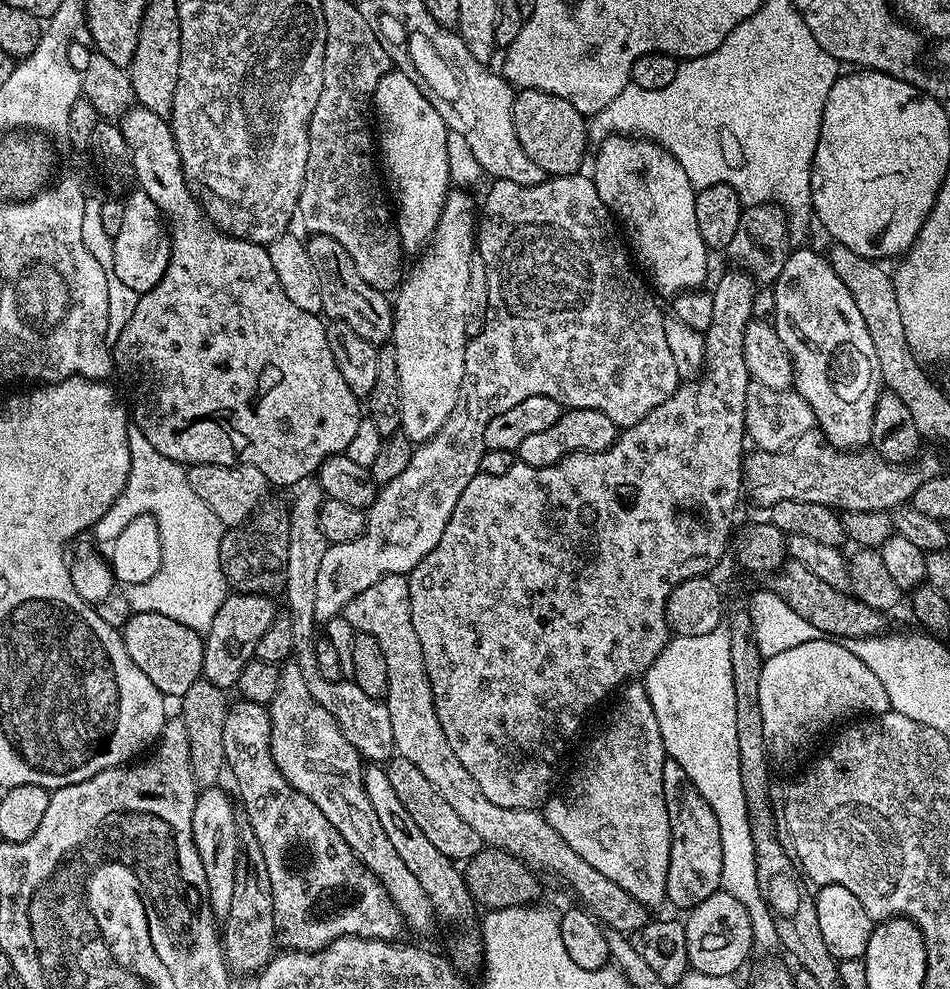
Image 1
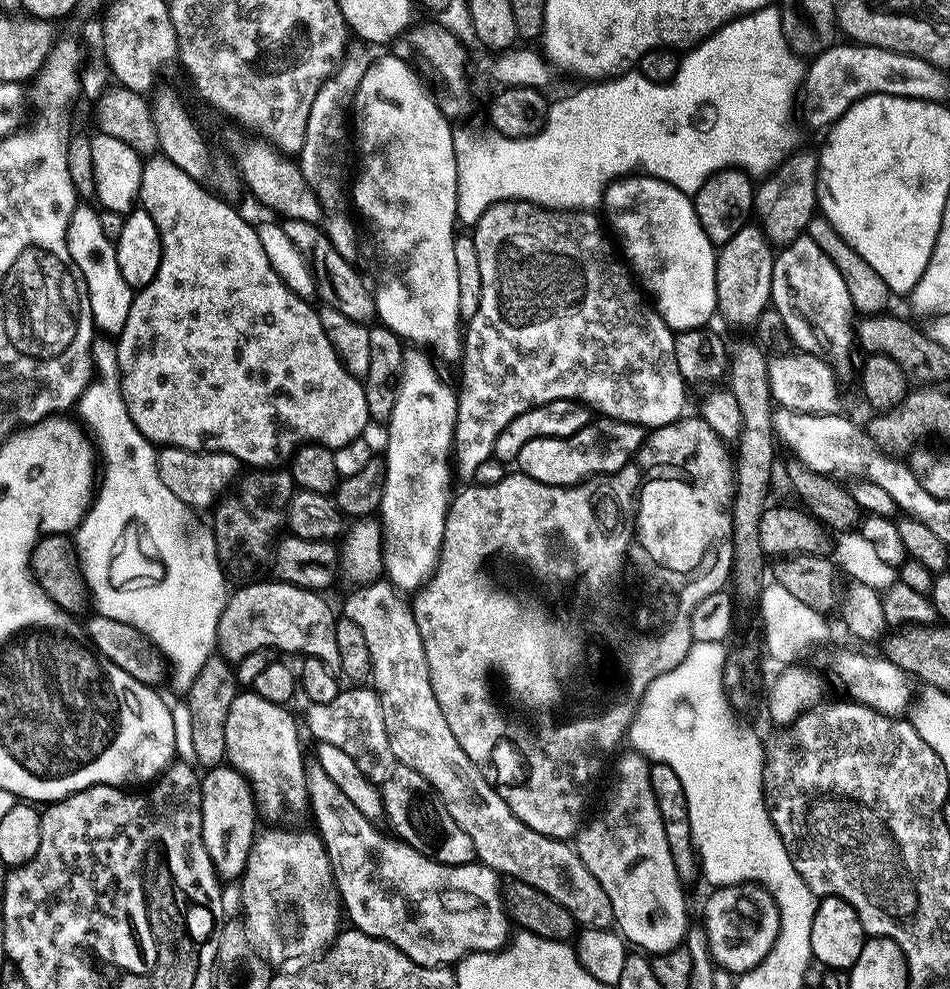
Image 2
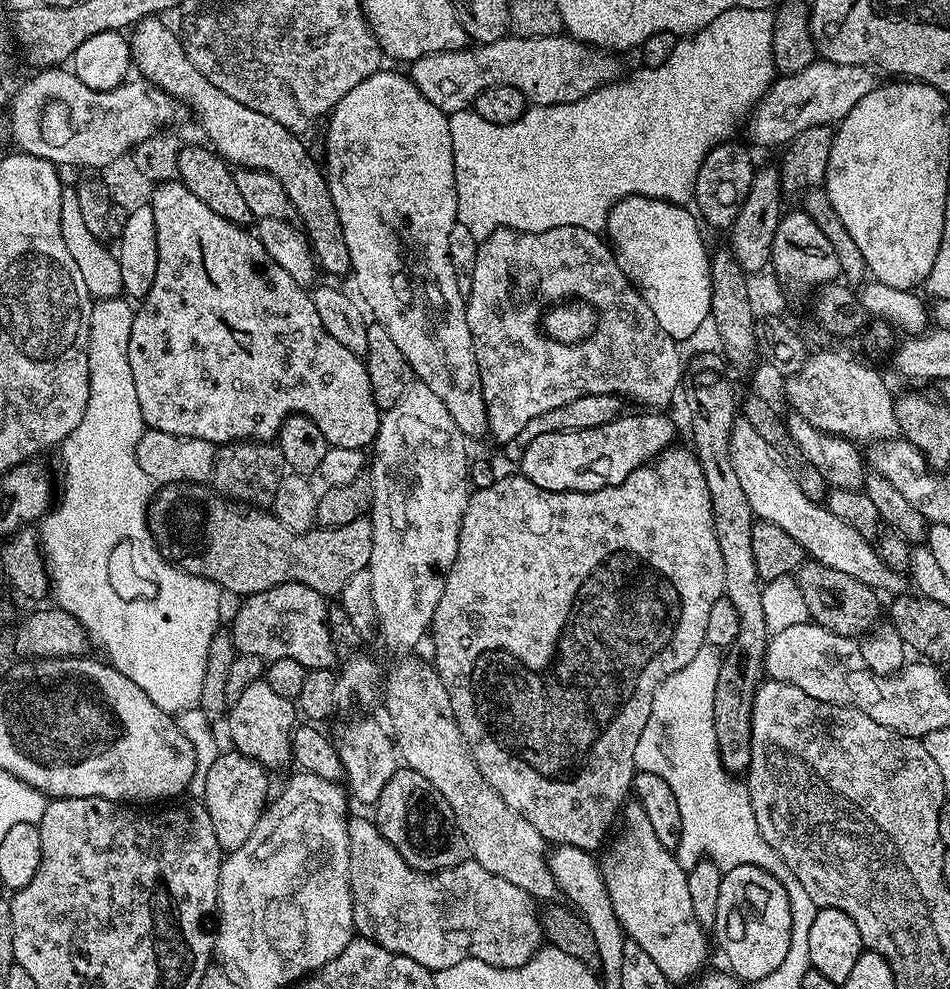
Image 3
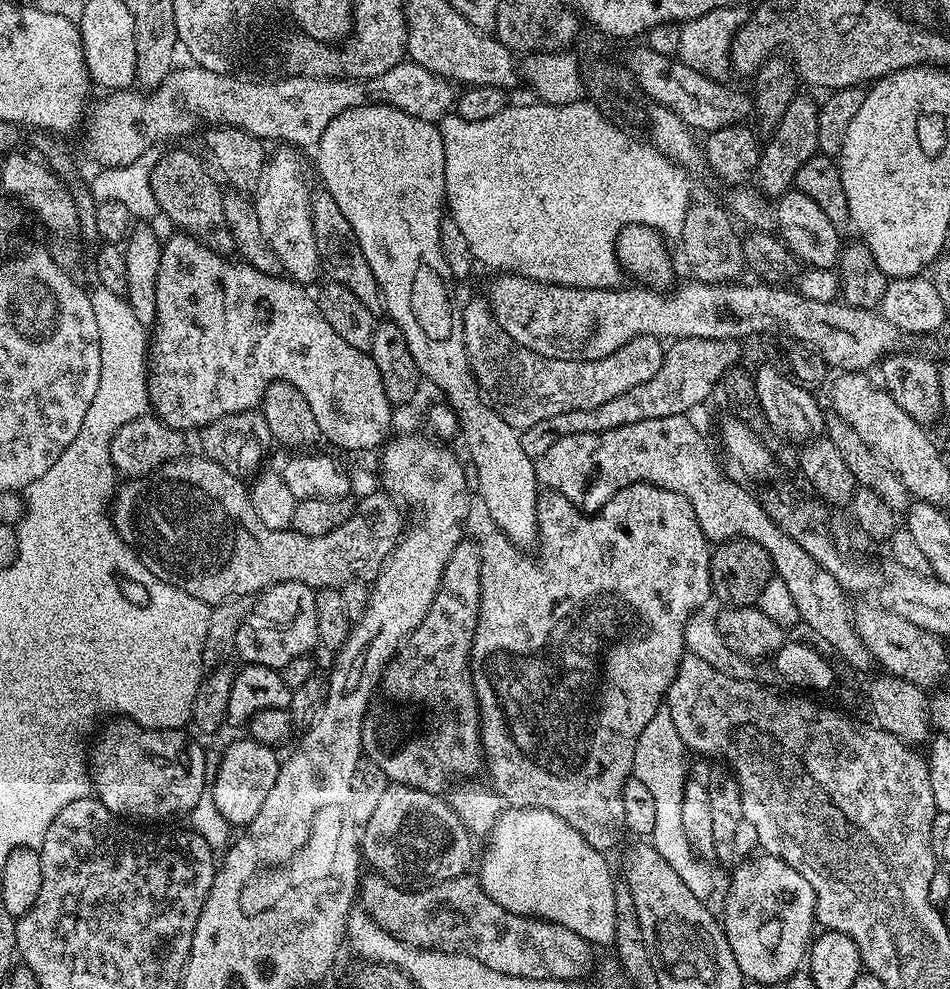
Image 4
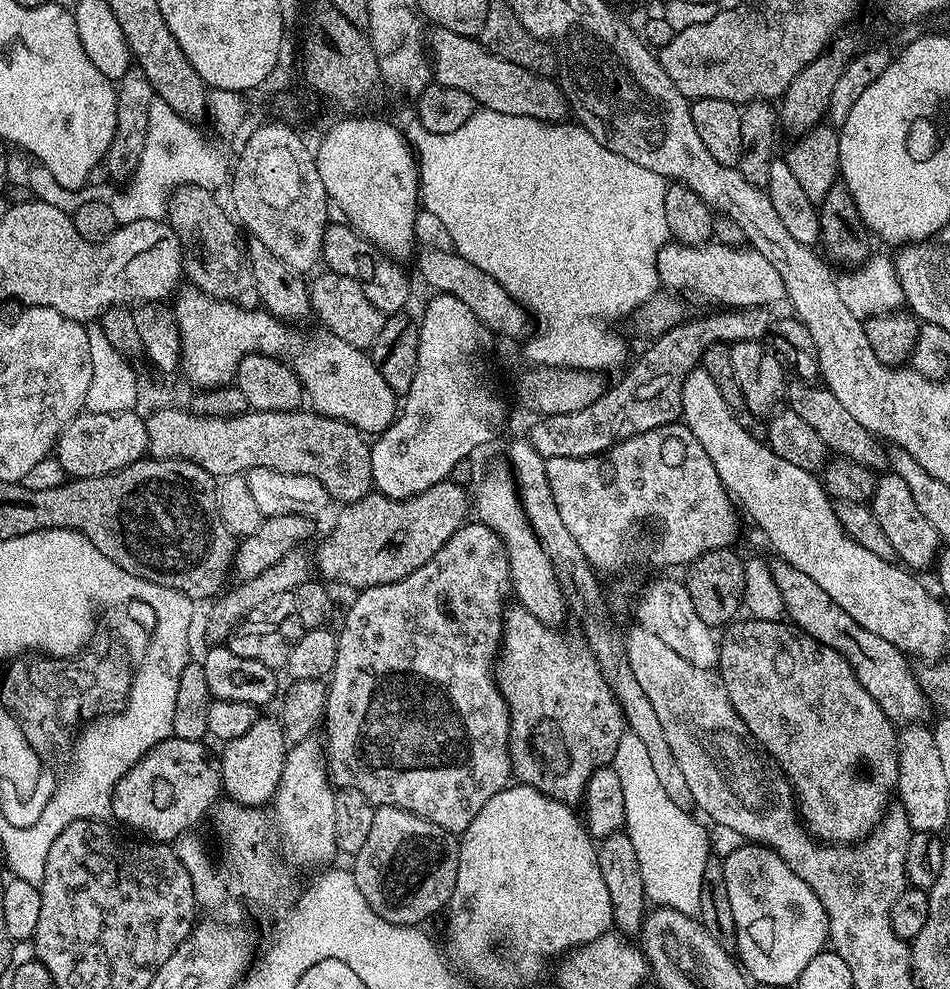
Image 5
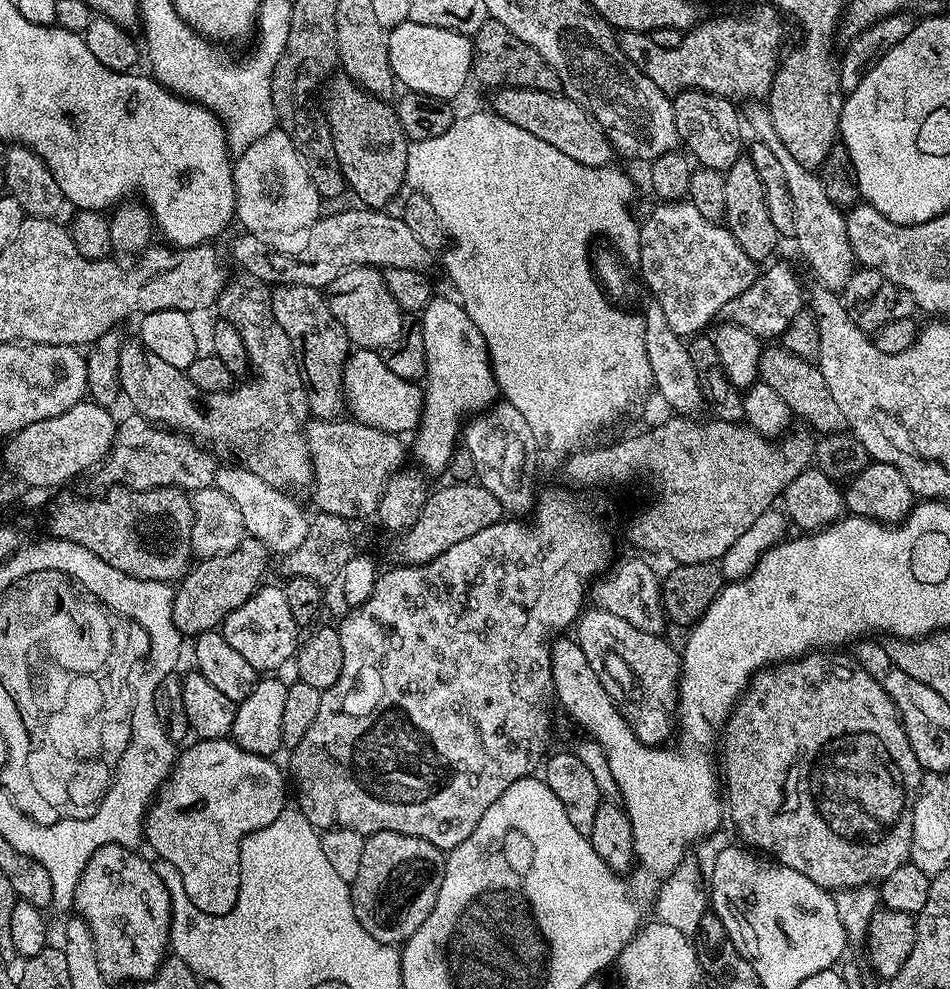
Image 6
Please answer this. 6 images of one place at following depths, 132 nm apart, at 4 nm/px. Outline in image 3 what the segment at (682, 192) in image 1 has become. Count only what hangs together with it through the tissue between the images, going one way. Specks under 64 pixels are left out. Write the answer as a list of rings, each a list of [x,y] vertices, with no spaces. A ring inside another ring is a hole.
[[[627,196],[612,207],[606,225],[606,236],[616,254],[618,266],[626,274],[628,281],[640,291],[654,318],[658,318],[660,329],[677,342],[690,339],[704,323],[707,325],[712,311],[710,248],[704,245],[704,236],[700,233],[701,225],[697,217],[691,211],[688,213],[688,210],[687,207],[671,204],[669,200]]]

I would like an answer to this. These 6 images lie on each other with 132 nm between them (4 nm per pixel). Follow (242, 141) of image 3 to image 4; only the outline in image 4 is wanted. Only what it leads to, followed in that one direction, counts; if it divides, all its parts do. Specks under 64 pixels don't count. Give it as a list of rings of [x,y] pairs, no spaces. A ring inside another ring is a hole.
[[[323,190],[312,196],[312,221],[314,222],[314,238],[318,242],[320,255],[320,271],[325,277],[350,290],[362,306],[376,310],[381,307],[380,287],[370,270],[370,262],[362,254],[356,241],[354,230],[350,230],[350,222],[346,222],[346,214],[338,210],[338,202],[330,198],[330,194]]]

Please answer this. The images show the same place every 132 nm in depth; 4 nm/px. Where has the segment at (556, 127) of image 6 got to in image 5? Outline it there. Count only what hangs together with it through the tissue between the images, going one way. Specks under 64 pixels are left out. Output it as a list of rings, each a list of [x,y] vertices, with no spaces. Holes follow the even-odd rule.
[[[433,27],[432,31],[432,54],[430,50],[431,75],[435,83],[442,86],[450,86],[454,90],[466,90],[476,99],[481,109],[489,108],[498,114],[518,114],[522,118],[534,118],[535,120],[547,120],[560,122],[569,115],[570,105],[564,99],[564,91],[555,79],[547,76],[539,76],[530,70],[522,70],[522,66],[514,66],[514,62],[506,62],[506,58],[498,58],[493,52],[487,52],[479,42],[479,39],[454,34],[445,28]]]

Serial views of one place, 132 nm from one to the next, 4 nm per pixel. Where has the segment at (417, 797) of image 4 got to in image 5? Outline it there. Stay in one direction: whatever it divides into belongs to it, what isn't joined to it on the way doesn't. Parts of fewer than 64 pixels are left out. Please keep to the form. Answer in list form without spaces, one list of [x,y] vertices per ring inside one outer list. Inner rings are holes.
[[[381,804],[375,809],[370,834],[354,855],[350,871],[358,890],[362,892],[362,898],[366,898],[369,906],[382,919],[391,924],[420,926],[435,912],[443,913],[447,909],[448,899],[454,894],[454,878],[458,876],[459,853],[459,839],[442,826],[413,812]]]

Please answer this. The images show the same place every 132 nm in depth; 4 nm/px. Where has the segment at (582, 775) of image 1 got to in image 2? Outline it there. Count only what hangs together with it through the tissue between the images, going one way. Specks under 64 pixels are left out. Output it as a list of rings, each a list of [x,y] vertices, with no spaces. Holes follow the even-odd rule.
[[[635,750],[629,753],[616,764],[616,781],[608,792],[604,809],[577,831],[574,847],[586,870],[590,870],[590,874],[598,878],[602,890],[606,890],[606,898],[610,898],[610,906],[614,906],[615,927],[625,941],[629,945],[637,944],[640,947],[637,949],[644,954],[669,952],[681,947],[688,935],[690,921],[688,904],[684,901],[686,888],[678,878],[678,870],[674,870],[674,858],[670,854],[670,844],[666,842],[666,826],[652,789],[652,764]]]

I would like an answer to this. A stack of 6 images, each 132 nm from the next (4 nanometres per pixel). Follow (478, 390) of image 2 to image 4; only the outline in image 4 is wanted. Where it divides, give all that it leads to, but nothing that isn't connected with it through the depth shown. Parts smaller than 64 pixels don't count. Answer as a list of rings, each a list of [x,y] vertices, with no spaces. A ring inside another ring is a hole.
[[[484,298],[470,301],[464,312],[462,308],[459,317],[466,358],[476,375],[481,393],[496,413],[517,430],[529,428],[558,414],[602,406],[602,402],[610,402],[610,398],[626,394],[626,390],[642,386],[642,382],[650,382],[664,361],[665,345],[655,336],[634,338],[626,342],[626,346],[614,350],[614,354],[597,360],[542,358],[542,354],[534,354],[534,350],[518,346],[510,334],[501,330]]]

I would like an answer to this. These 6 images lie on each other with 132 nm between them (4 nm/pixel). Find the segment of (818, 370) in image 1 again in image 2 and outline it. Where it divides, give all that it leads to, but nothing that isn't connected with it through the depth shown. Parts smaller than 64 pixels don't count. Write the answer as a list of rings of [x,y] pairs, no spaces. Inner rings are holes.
[[[807,234],[781,247],[775,253],[772,262],[770,304],[778,310],[778,314],[782,314],[782,322],[786,322],[786,330],[799,351],[822,353],[824,359],[840,374],[851,366],[852,348],[854,349],[854,309],[850,302],[850,293],[846,291],[846,282],[842,282],[842,274],[838,274],[834,262],[830,262],[826,254],[822,254],[822,246],[818,246],[818,242],[814,242]]]

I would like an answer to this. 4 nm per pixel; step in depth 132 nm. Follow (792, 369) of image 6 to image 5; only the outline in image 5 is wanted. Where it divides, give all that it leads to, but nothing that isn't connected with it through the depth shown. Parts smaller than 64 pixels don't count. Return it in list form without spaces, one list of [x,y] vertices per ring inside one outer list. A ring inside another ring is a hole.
[[[812,382],[789,383],[786,388],[786,404],[791,412],[798,414],[798,418],[804,419],[813,430],[818,430],[818,438],[822,438],[829,453],[862,462],[862,466],[877,474],[883,473],[889,467],[889,449],[846,411],[846,406],[842,406],[842,402],[834,398],[827,386],[817,386]]]

